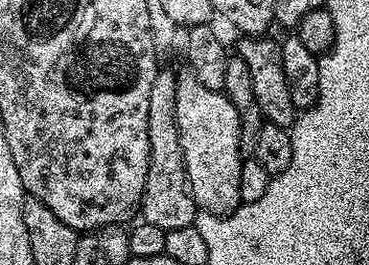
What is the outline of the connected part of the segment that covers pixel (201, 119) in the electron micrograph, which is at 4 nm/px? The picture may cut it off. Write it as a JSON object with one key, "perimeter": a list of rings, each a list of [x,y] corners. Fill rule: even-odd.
{"perimeter":[[[190,73],[177,74],[176,100],[182,157],[197,208],[212,215],[237,211],[241,205],[239,177],[242,174],[238,109],[234,109],[223,91],[206,89],[206,85]]]}

